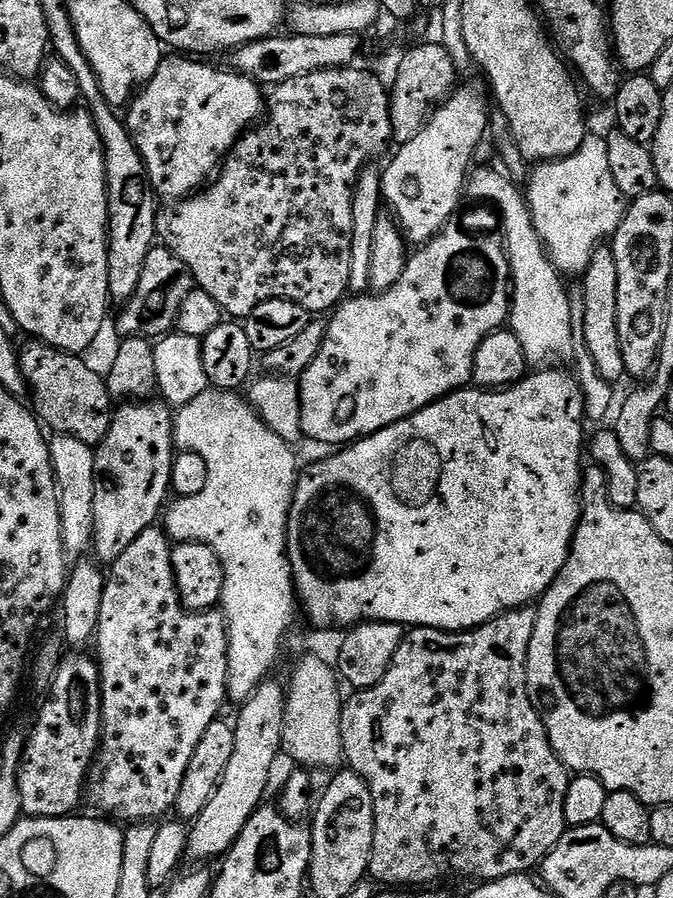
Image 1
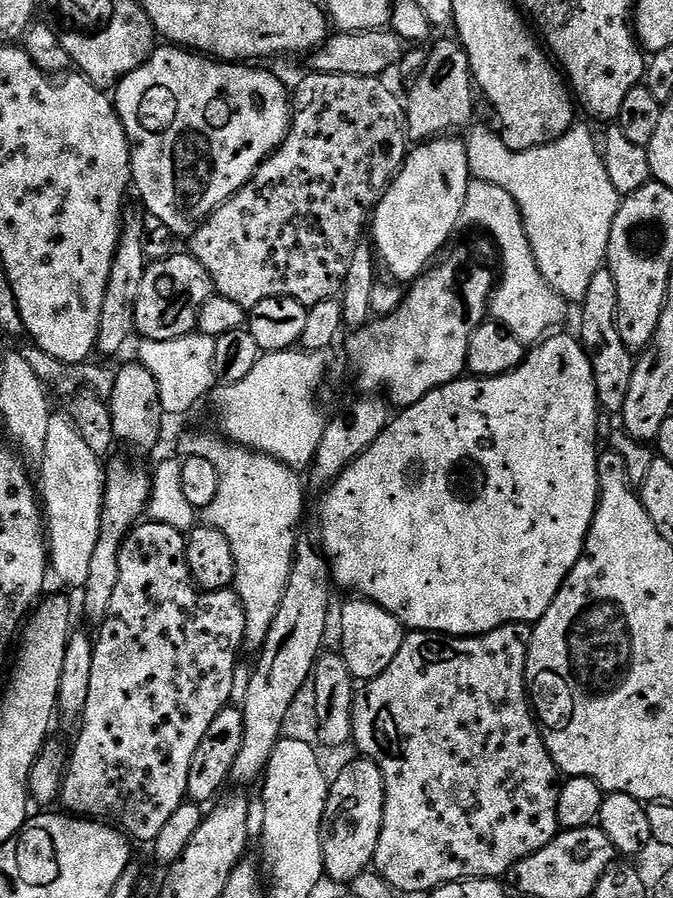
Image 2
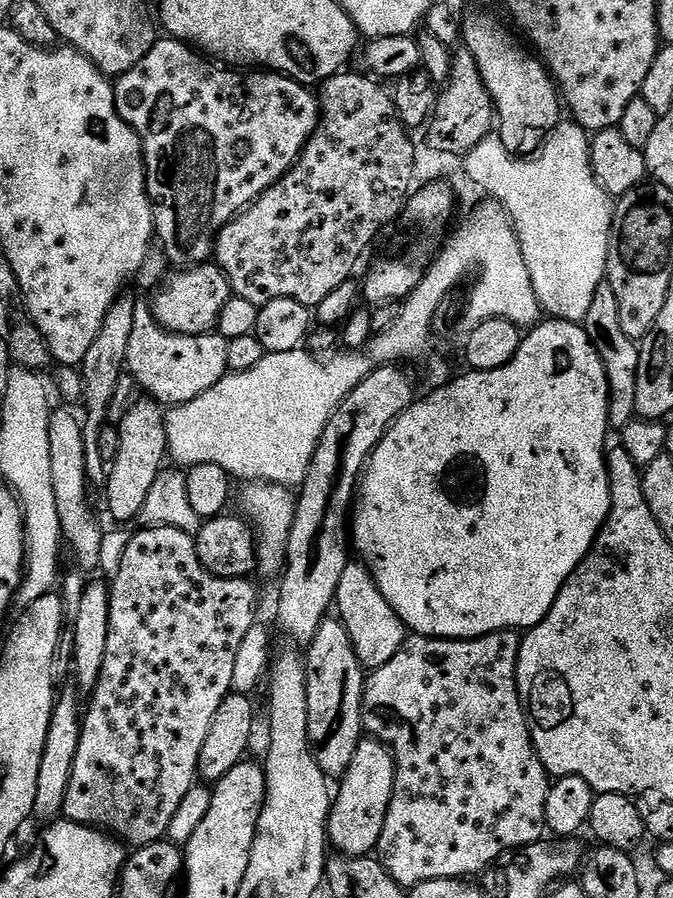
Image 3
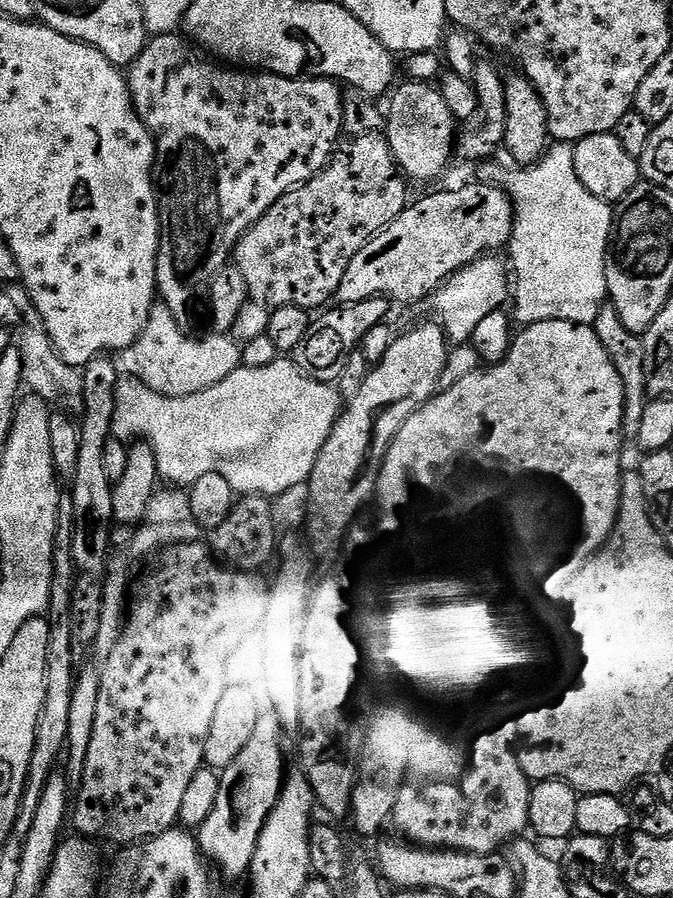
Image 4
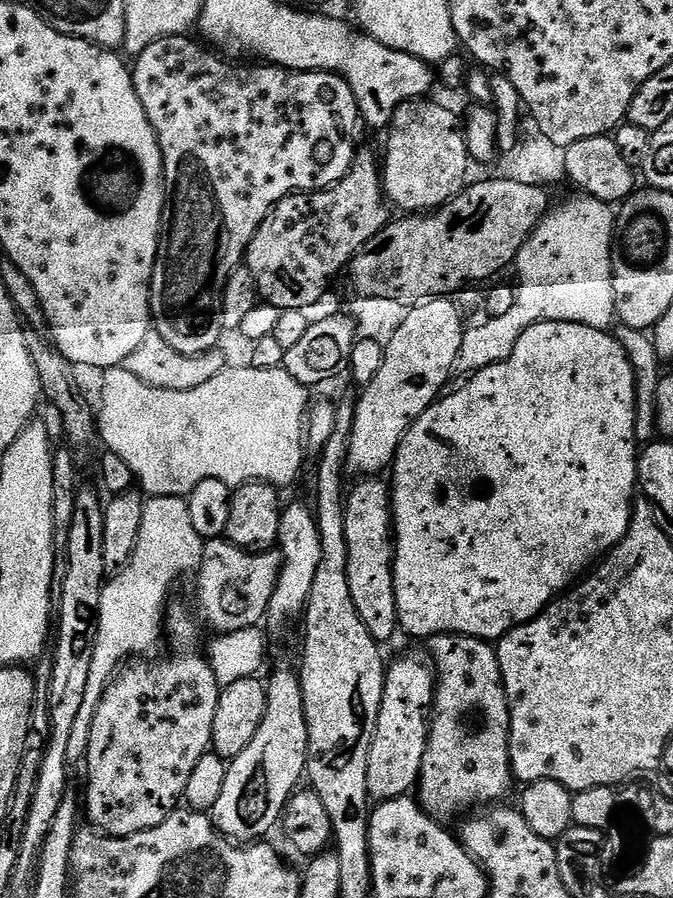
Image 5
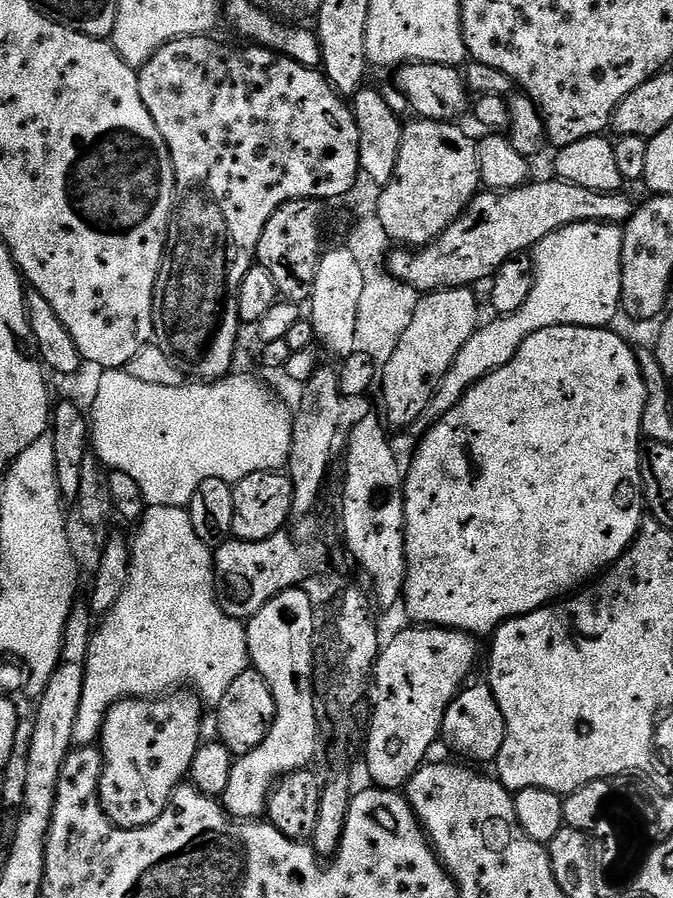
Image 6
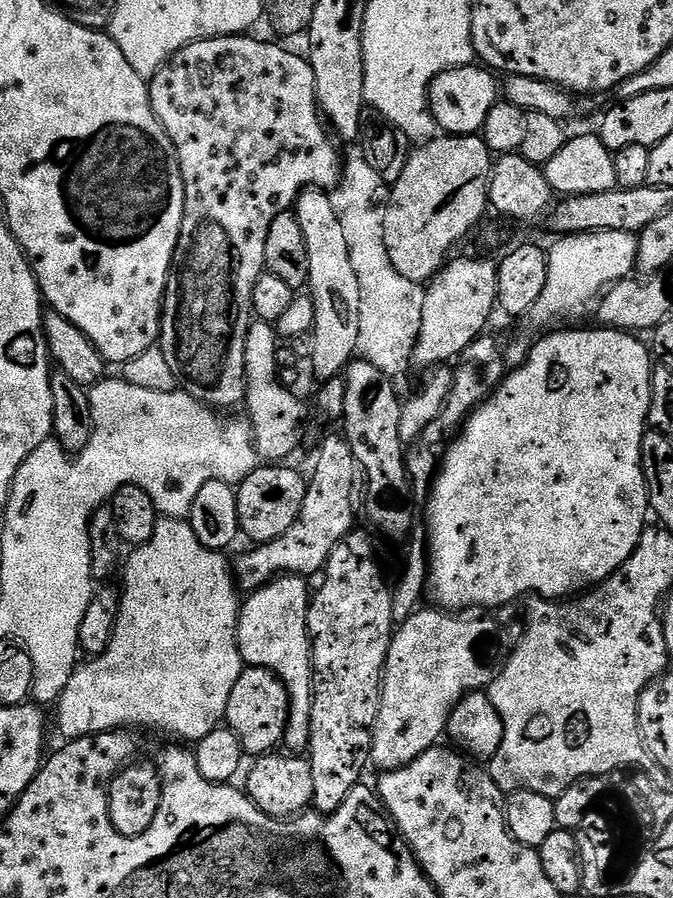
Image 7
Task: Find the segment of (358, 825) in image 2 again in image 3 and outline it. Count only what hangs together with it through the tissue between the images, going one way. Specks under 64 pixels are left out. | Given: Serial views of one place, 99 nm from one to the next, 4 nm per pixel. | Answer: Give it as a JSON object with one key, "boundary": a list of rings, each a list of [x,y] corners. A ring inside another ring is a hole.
{"boundary":[[[361,739],[354,758],[350,758],[350,766],[339,777],[340,789],[335,789],[332,808],[328,811],[326,835],[339,855],[351,858],[377,851],[395,781],[396,760],[391,750],[378,740]]]}

